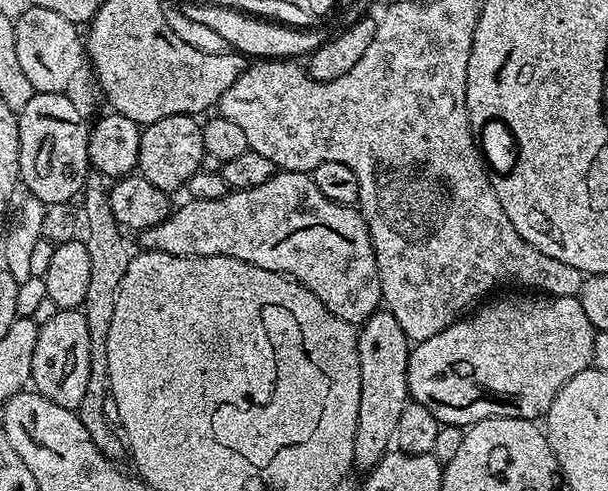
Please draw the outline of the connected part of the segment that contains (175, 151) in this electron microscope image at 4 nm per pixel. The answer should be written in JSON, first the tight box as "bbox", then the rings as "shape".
{"bbox":[138,115,203,193],"shape":[[[174,115],[161,117],[161,121],[146,124],[141,130],[141,149],[139,150],[138,174],[157,185],[157,189],[168,193],[186,188],[189,177],[200,169],[203,150],[200,120],[193,115]]]}

